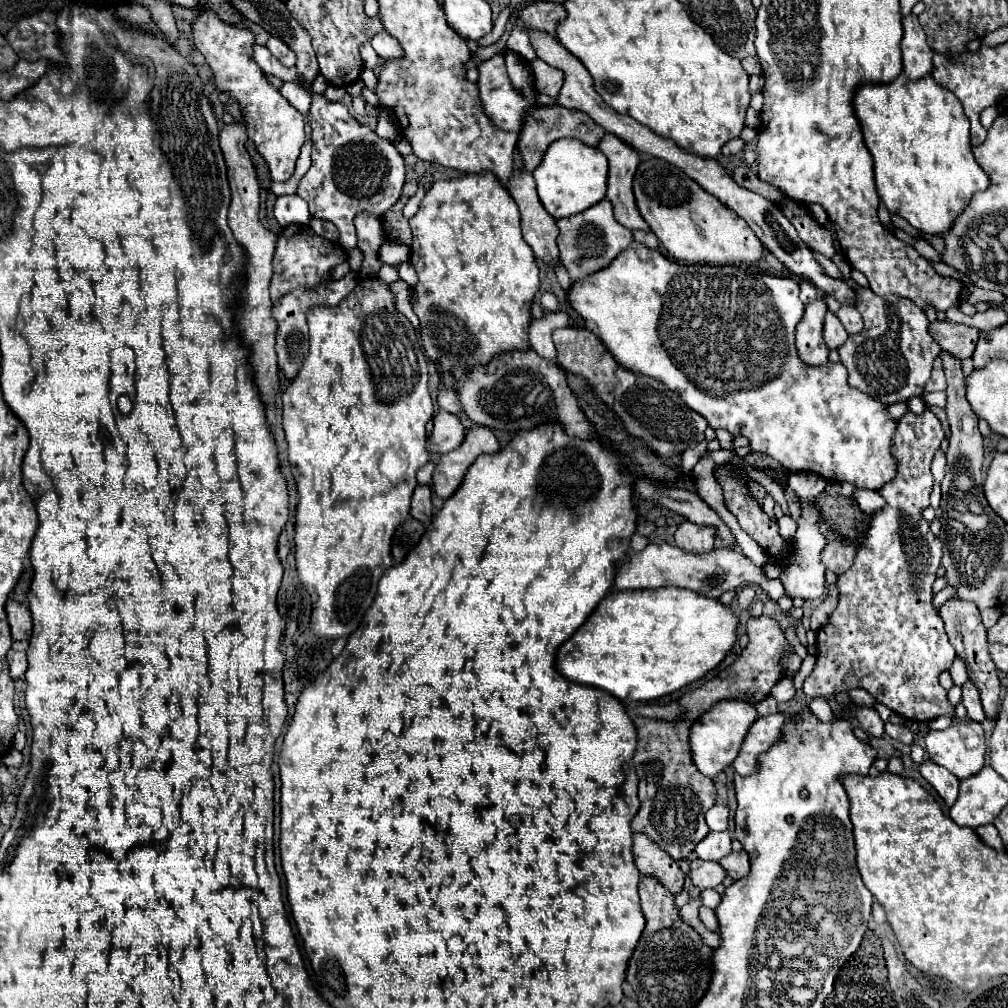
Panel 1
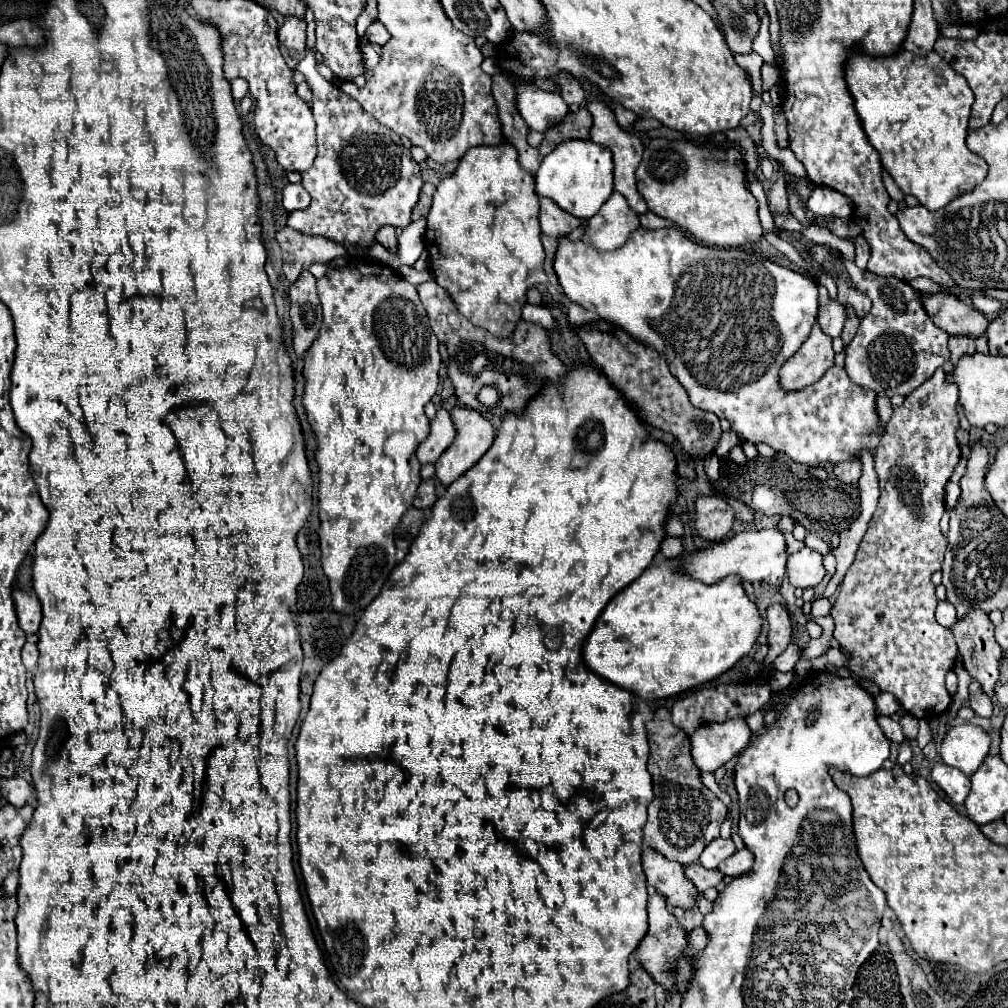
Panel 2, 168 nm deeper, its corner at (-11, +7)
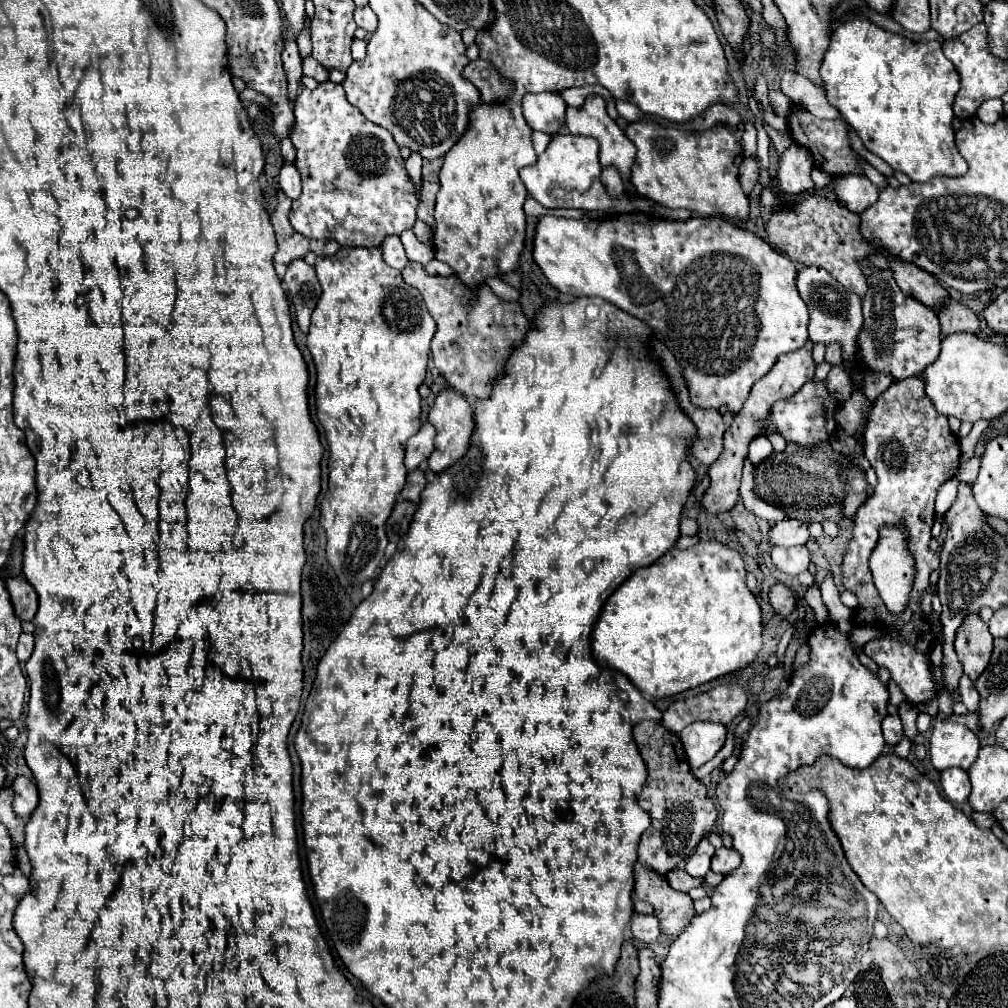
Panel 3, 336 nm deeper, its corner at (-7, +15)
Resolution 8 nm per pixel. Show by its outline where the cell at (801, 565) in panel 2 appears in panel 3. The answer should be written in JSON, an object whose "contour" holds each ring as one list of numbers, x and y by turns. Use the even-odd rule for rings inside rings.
{"contour":[[773,545,771,547,771,559,775,563,775,567,783,573,789,573,789,575,799,575,803,571,807,571,809,567,809,551,805,545,799,545,799,547,779,547,779,545]]}

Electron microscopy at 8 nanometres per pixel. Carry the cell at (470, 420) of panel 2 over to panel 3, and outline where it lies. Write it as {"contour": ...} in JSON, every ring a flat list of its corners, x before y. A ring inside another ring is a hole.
{"contour":[[443,389,435,401,433,401,433,407,429,411,429,417,427,421,435,427,437,435,435,435,435,449,433,453,429,455,427,463,431,467,431,471,435,473,441,473,443,469,451,467,451,463,455,463,457,459,461,459,469,447,469,437,473,433,473,421,471,421,471,411,473,407,463,399,461,393,453,391,453,389]]}

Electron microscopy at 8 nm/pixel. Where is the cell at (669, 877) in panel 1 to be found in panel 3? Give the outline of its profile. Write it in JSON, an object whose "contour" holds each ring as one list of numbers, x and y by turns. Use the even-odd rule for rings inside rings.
{"contour":[[635,869,635,893,641,901,653,905,653,915,659,919,661,933,671,939,681,935,695,917,691,897,671,889,665,877,655,877,655,873,647,873,645,869]]}

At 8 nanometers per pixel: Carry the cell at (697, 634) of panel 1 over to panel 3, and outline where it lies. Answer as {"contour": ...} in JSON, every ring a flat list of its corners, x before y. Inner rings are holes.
{"contour":[[699,541,691,549,673,547,653,565,637,569,605,603,593,629,597,663,625,673,631,683,653,699,673,697,751,665,761,649,761,607,745,585,743,557,719,541]]}

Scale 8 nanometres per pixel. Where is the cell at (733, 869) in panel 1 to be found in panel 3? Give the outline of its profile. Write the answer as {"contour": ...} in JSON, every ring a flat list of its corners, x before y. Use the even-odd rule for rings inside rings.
{"contour":[[721,847,715,851,715,855,711,859,711,871,727,875,727,873,735,871,735,867,739,867,739,863,741,863,741,857,739,857,739,853,735,853,735,849]]}

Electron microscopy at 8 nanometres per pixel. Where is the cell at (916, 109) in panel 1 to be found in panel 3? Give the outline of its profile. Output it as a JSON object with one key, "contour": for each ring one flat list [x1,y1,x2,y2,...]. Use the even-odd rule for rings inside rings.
{"contour":[[855,15,831,33,829,47,821,63,821,79,827,101,839,109,843,119,857,131,863,145,895,171,909,175,911,181,917,183,925,183,935,175,957,177,967,171,965,159,955,149,955,131,951,127,955,117,951,105,959,91,959,75,951,61,943,55,939,41,913,41,877,27,865,15]]}

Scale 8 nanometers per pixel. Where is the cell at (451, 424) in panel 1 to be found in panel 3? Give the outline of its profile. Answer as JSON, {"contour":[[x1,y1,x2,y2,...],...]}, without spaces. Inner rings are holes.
{"contour":[[425,423,419,433,405,443,405,469,413,471,419,467,421,461,425,461,433,449,433,439,435,439,435,429,431,429,431,423]]}

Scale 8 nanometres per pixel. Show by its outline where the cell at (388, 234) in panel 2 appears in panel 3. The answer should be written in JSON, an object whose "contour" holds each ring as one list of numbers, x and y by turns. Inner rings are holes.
{"contour":[[387,237,387,241,383,241,383,245,381,245,381,251,383,251,383,259,389,267,403,271,403,267,407,265,409,259,403,253,403,243,399,241,399,237]]}

